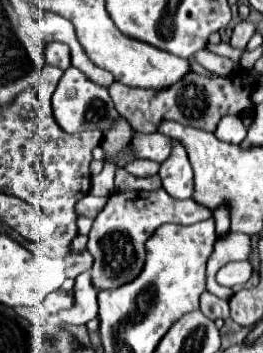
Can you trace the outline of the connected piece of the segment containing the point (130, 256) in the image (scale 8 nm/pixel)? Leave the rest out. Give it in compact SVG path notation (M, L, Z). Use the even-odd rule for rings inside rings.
M141 191L141 193L113 193L103 207L103 211L95 217L95 225L89 233L87 249L93 255L93 285L103 291L111 287L119 287L129 283L145 263L145 241L153 235L153 231L163 223L179 223L193 225L211 217L207 207L199 207L193 199L173 199L167 191Z

